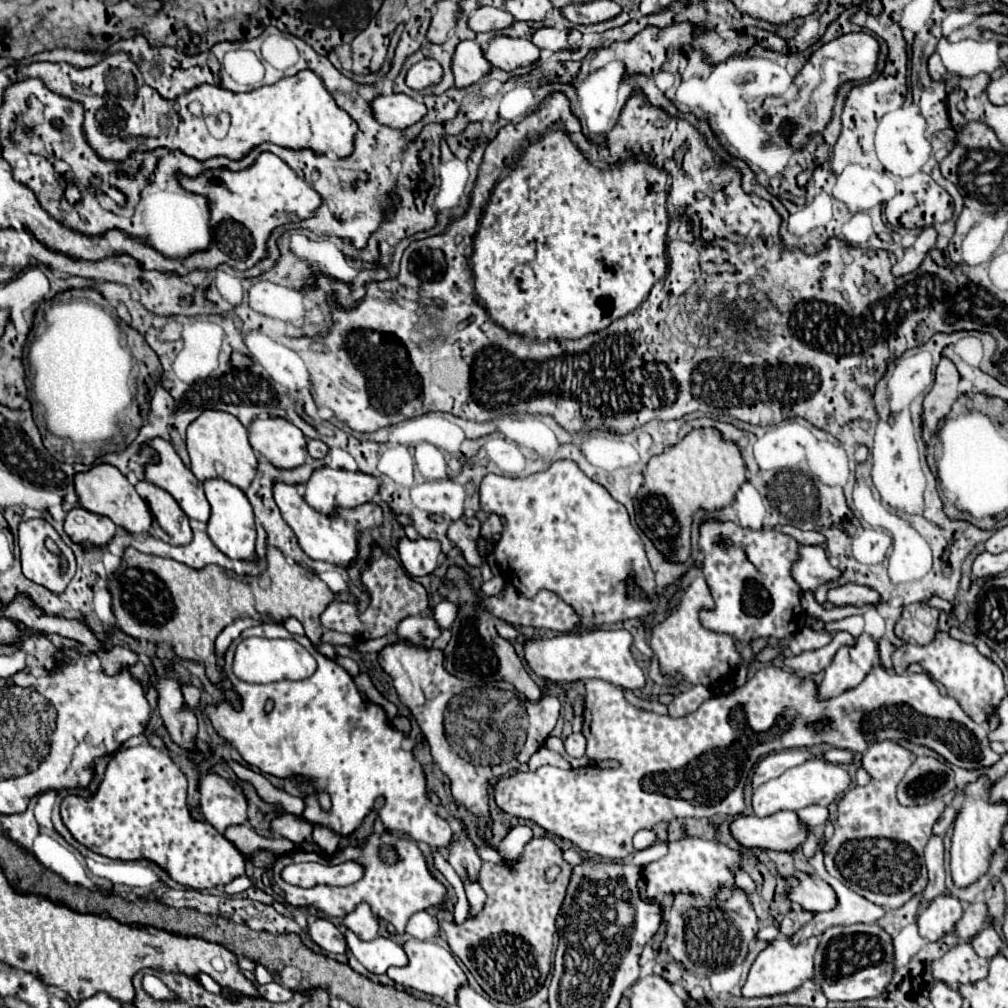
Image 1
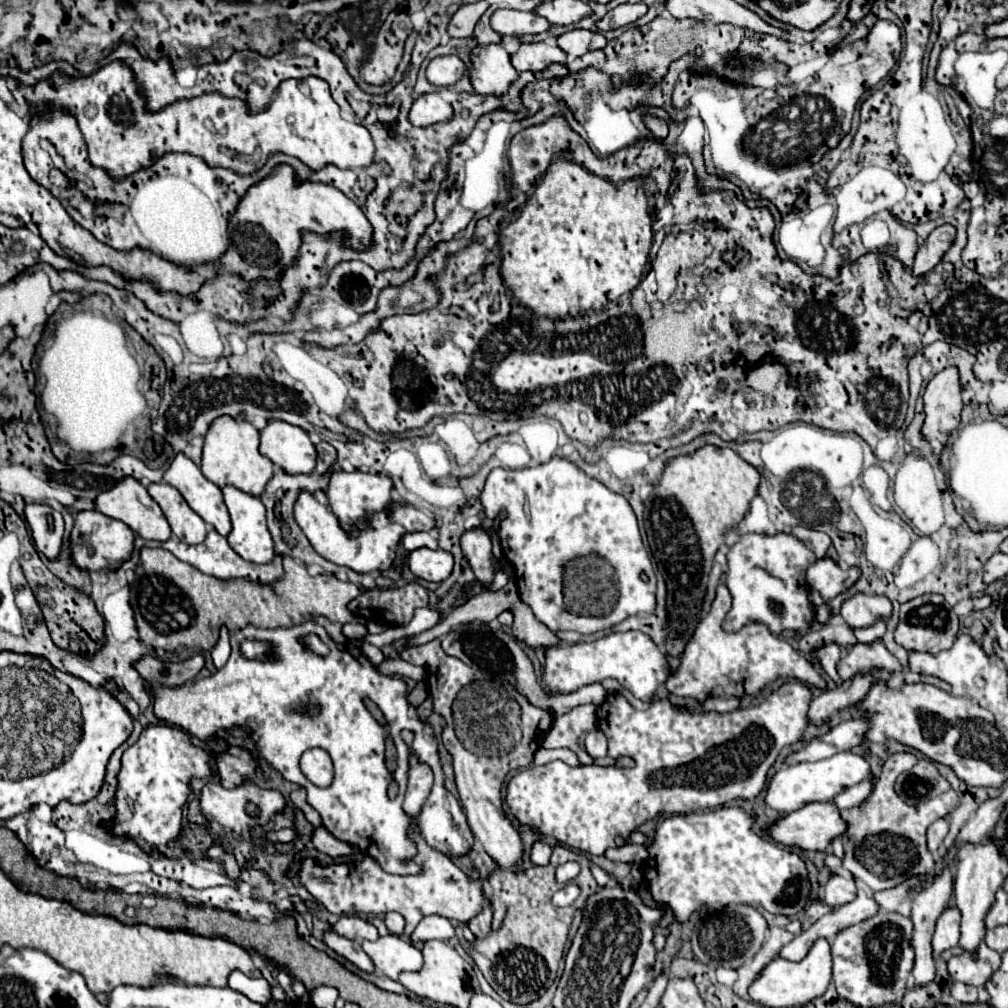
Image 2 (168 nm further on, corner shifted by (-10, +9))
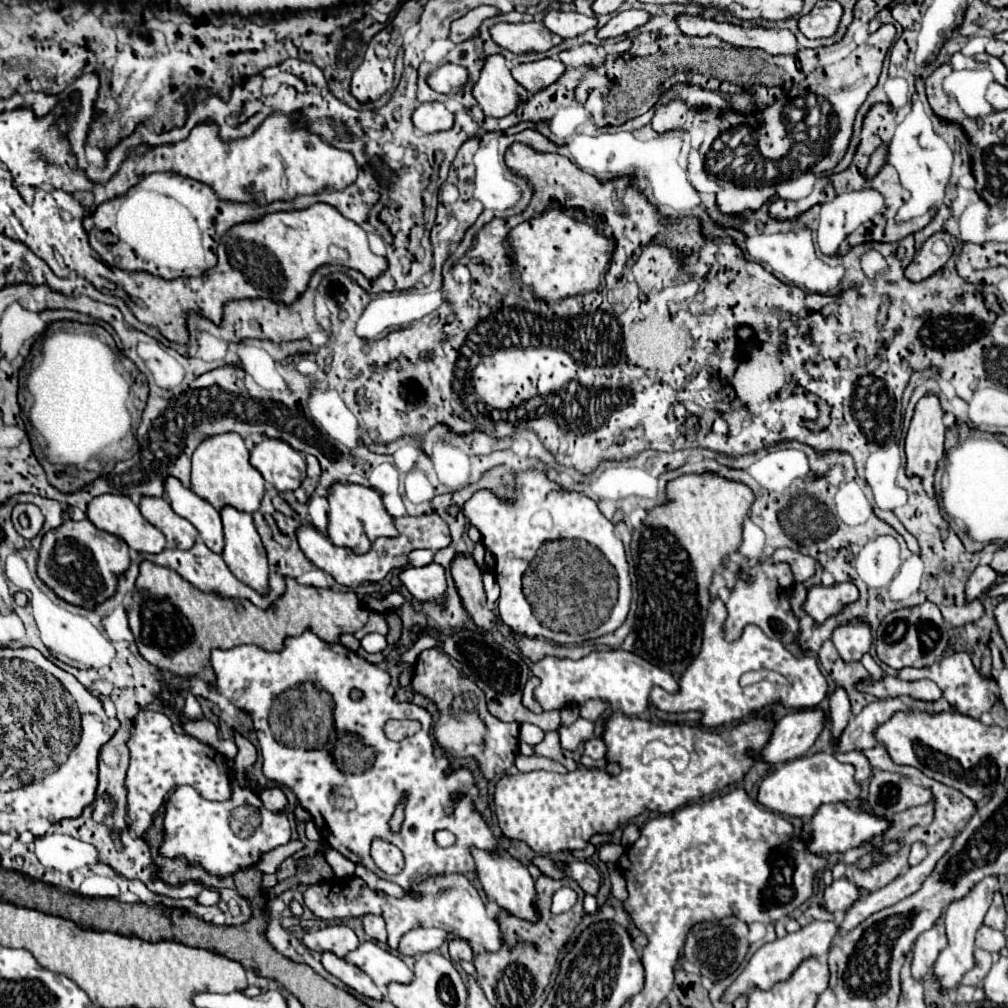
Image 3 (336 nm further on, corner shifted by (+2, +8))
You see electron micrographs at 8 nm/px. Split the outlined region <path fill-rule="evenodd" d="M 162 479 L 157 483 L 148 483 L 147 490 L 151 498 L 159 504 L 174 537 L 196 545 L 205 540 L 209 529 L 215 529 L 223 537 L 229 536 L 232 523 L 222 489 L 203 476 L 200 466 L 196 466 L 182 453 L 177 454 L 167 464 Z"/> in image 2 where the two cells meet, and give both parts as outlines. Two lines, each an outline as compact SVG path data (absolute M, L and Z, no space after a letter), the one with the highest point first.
M182 453L177 454L169 461L169 464L167 464L162 479L166 484L170 484L180 492L185 502L191 507L191 510L194 510L198 516L203 518L203 521L207 523L209 529L215 529L223 537L229 536L232 523L224 501L222 489L203 476L200 466L196 466L192 460L189 460L189 458Z
M160 481L148 483L147 490L159 504L174 537L190 545L201 544L205 540L209 531L207 523L191 510L177 489Z

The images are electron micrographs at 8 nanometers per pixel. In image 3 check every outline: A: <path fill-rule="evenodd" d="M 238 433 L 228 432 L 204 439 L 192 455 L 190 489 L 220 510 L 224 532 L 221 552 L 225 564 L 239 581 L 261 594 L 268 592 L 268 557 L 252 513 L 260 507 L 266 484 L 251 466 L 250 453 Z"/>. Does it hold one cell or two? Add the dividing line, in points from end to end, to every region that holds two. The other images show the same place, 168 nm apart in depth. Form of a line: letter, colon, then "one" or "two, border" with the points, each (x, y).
A: two, border (219, 509), (226, 504), (230, 504), (251, 514)

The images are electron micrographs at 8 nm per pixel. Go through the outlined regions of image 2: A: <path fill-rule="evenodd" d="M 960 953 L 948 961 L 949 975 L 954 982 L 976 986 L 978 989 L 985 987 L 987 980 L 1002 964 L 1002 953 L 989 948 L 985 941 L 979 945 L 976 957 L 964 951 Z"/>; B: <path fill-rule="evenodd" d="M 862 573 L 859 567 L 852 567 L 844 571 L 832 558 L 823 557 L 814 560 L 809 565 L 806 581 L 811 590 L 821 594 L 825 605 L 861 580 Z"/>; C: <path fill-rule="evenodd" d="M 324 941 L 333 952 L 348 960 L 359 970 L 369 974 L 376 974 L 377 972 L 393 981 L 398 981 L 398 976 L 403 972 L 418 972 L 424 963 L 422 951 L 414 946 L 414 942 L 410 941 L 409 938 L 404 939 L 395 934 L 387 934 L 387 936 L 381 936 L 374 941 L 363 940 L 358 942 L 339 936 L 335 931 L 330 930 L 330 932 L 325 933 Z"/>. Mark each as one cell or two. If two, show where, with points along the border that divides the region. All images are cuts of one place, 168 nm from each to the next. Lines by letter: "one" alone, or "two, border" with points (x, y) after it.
A: one
B: one
C: two, border (359, 942), (360, 947), (377, 971)

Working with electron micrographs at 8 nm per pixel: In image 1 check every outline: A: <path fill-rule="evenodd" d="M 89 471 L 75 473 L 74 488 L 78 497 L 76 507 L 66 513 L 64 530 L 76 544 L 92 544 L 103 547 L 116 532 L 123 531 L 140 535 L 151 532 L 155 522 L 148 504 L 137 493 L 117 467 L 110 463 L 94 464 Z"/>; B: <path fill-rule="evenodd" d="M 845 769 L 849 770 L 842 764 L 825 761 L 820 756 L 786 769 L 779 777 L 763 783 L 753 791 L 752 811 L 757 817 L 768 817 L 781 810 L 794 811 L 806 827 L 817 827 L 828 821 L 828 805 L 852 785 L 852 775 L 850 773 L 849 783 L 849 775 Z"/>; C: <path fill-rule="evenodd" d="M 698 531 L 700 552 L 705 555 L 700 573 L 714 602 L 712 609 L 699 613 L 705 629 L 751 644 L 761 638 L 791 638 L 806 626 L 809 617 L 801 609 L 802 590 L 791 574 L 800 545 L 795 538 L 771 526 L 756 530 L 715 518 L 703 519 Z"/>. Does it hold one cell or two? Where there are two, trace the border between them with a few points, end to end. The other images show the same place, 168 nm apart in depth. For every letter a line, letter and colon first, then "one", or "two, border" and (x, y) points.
A: two, border (77, 505), (79, 504), (92, 512), (105, 515), (120, 529)
B: two, border (827, 807), (819, 804), (810, 804), (796, 812)
C: one

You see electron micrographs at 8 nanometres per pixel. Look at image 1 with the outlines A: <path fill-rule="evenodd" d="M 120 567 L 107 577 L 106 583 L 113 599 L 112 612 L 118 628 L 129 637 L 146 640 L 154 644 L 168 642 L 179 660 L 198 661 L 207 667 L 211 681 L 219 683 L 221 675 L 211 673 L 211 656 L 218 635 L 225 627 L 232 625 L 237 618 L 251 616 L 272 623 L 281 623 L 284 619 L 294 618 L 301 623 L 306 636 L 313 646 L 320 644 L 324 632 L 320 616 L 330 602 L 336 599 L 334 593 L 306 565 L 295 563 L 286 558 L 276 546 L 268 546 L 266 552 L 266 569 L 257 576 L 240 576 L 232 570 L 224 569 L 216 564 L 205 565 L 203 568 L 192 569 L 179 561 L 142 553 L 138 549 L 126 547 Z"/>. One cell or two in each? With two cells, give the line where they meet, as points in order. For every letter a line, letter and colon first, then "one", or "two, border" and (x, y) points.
A: one

